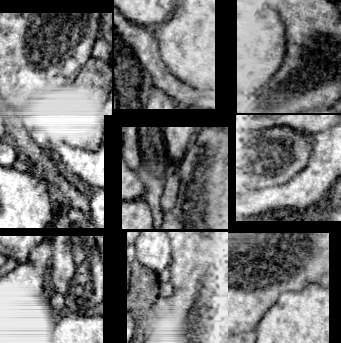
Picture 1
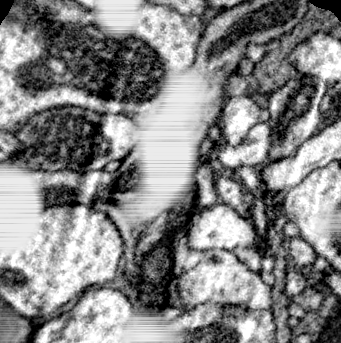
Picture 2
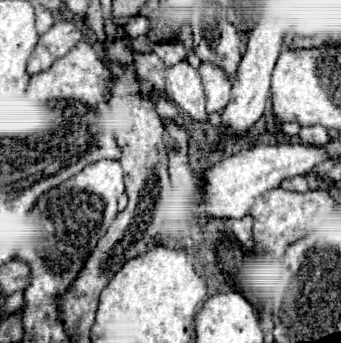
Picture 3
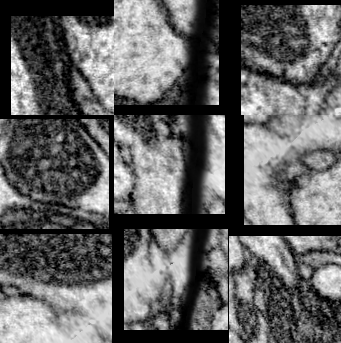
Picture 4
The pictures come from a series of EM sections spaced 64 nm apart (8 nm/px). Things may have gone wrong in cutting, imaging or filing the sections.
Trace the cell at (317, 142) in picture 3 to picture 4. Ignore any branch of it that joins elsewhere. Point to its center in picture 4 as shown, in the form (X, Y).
(320, 160)

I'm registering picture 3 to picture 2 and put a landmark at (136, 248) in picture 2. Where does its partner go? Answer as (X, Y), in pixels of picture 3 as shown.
(199, 249)

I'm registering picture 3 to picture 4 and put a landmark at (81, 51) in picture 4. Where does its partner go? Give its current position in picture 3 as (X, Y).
(100, 341)

